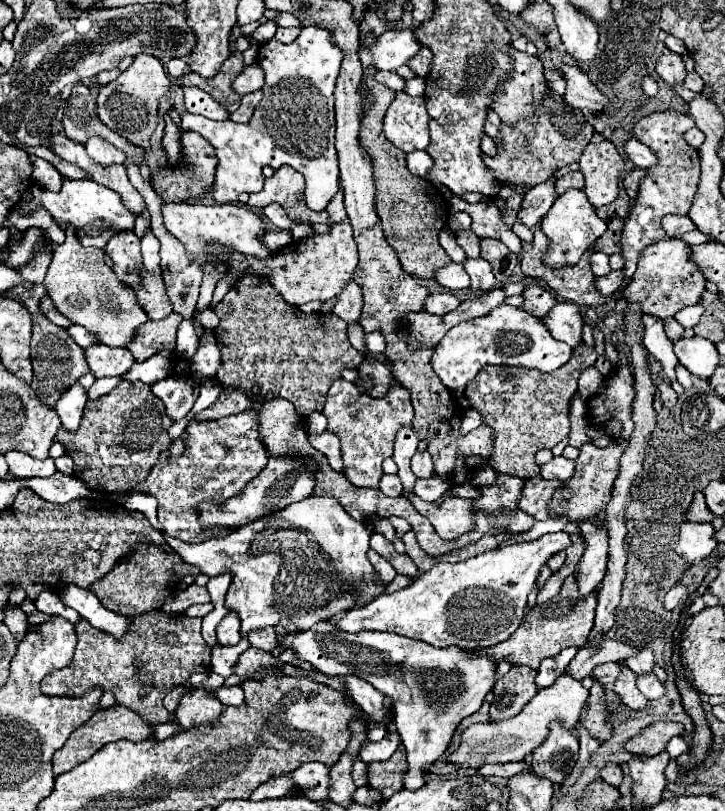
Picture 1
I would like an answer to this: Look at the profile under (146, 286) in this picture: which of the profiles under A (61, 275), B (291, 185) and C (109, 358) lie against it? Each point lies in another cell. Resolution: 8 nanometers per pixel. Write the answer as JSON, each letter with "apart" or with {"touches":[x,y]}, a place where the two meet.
{"A":{"touches":[140,303]},"B":"apart","C":"apart"}

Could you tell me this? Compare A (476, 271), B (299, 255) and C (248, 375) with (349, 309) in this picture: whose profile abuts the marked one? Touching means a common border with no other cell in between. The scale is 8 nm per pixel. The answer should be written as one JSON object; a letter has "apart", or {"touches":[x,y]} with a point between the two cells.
{"A":"apart","B":{"touches":[343,287]},"C":{"touches":[341,318]}}

